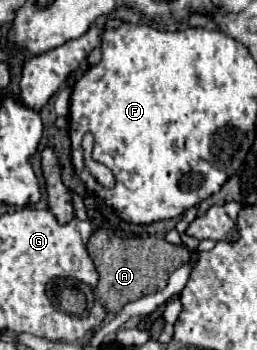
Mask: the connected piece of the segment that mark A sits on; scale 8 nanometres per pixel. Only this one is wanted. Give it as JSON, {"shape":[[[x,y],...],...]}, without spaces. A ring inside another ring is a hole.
{"shape":[[[104,218],[102,226],[92,232],[88,240],[88,252],[100,274],[100,282],[94,294],[100,300],[100,304],[110,312],[120,312],[124,304],[138,300],[146,294],[154,294],[156,290],[162,290],[168,282],[168,276],[180,266],[184,266],[186,262],[190,262],[192,256],[186,246],[174,246],[156,236],[122,238],[114,232],[114,226],[108,222],[108,218]],[[126,254],[134,254],[134,256],[126,256]]]}

